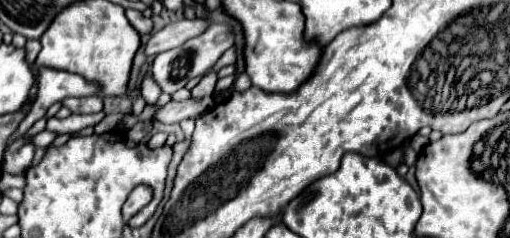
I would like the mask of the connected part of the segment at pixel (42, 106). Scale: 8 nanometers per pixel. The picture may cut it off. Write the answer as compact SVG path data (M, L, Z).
M40 67L38 97L36 97L30 113L20 123L20 129L28 131L40 117L46 115L48 107L56 101L62 101L66 97L90 97L90 95L102 97L100 87L92 81L86 81L82 75Z

